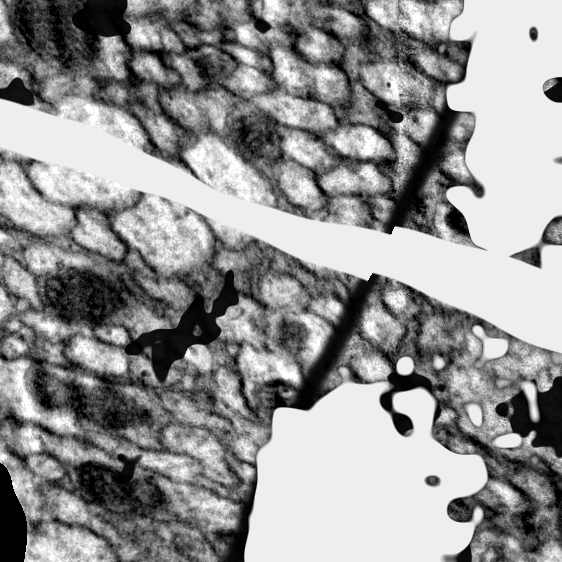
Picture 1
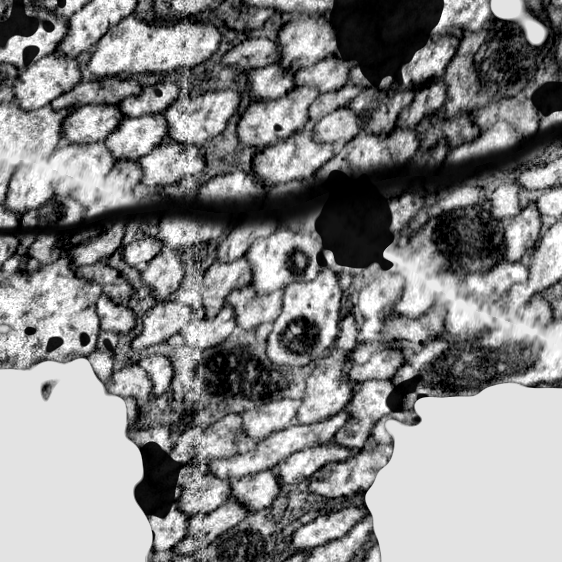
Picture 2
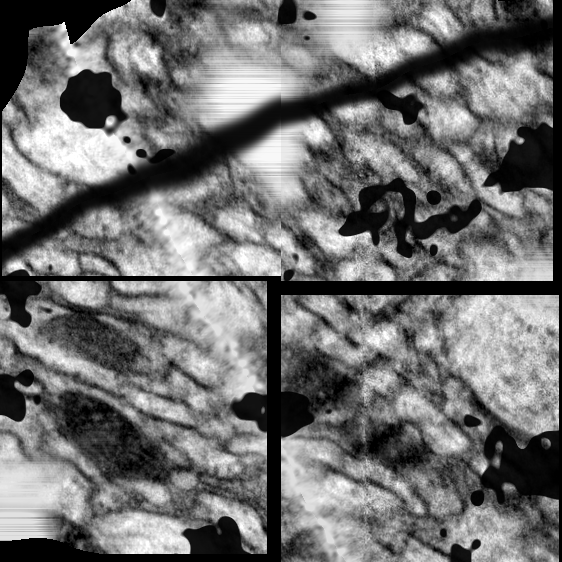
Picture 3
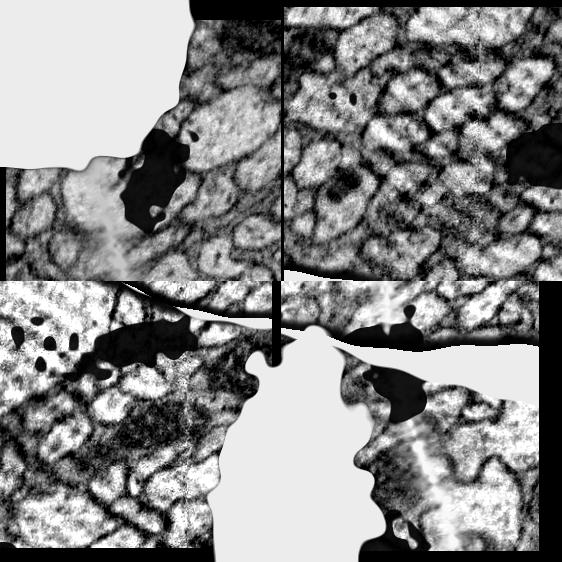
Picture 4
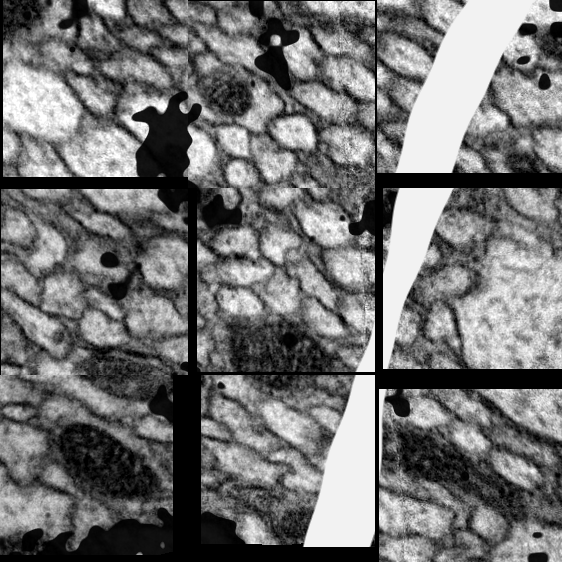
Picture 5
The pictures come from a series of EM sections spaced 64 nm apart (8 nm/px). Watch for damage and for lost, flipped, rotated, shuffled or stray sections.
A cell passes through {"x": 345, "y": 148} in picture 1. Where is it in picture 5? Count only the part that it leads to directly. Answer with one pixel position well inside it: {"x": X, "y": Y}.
{"x": 296, "y": 133}

